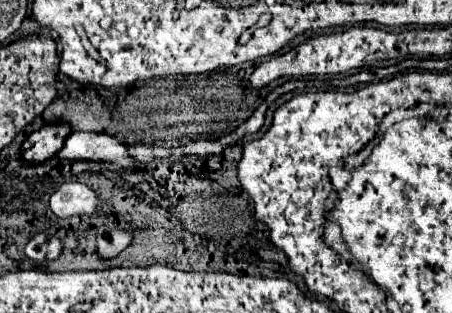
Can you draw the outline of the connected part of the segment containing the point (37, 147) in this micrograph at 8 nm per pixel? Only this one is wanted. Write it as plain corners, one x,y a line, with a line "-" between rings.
63,122
43,126
41,130
27,136
21,146
21,158
27,160
27,164
41,164
43,160
49,160
59,152
59,148
63,148
67,134
71,134
71,128

